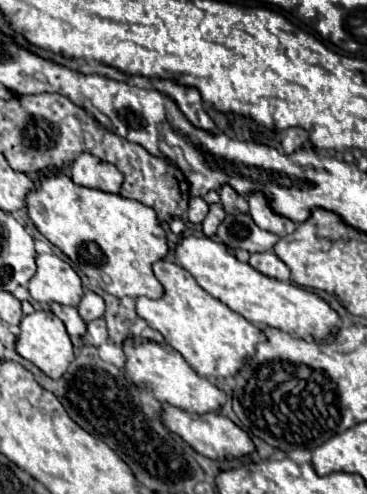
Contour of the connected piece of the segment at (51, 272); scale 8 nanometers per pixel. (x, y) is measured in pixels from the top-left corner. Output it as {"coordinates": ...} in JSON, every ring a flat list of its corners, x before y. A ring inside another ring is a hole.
{"coordinates":[[40,254,36,258,36,276,28,282,30,296,40,304,78,306,84,294,82,280,76,270,54,254]]}

